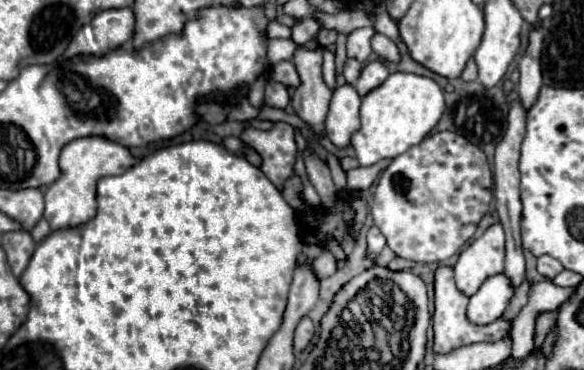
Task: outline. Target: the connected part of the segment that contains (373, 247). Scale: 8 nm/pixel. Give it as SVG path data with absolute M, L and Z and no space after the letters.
M375 225L367 233L367 243L369 243L369 251L371 253L379 253L385 247L385 237L381 235L381 231Z

